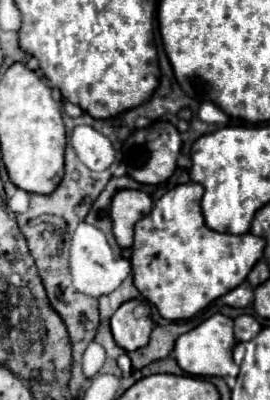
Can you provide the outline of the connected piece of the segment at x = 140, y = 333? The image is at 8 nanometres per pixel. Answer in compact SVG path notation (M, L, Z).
M139 300L125 302L113 316L111 316L111 332L123 350L139 350L149 342L149 334L153 330L151 318L135 318L133 310L139 306Z

